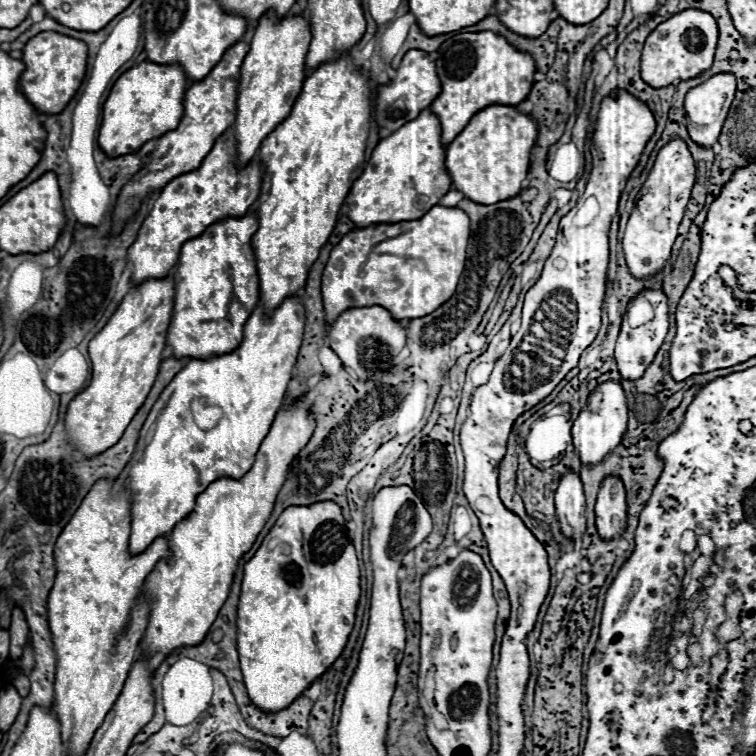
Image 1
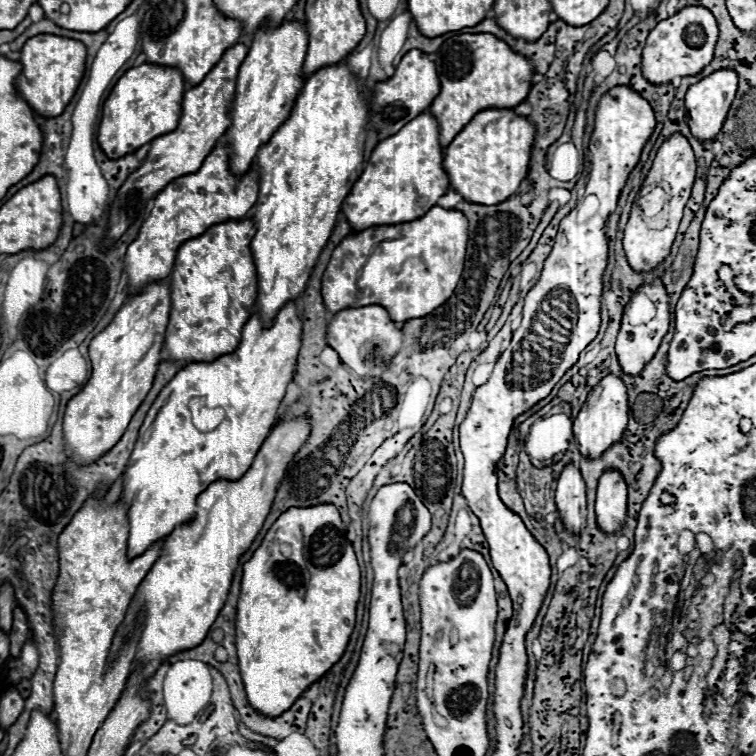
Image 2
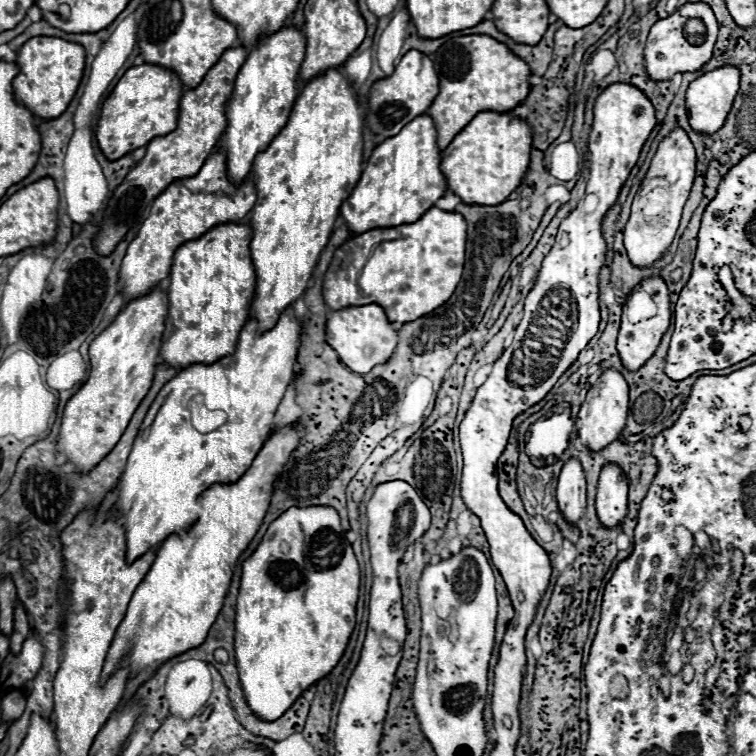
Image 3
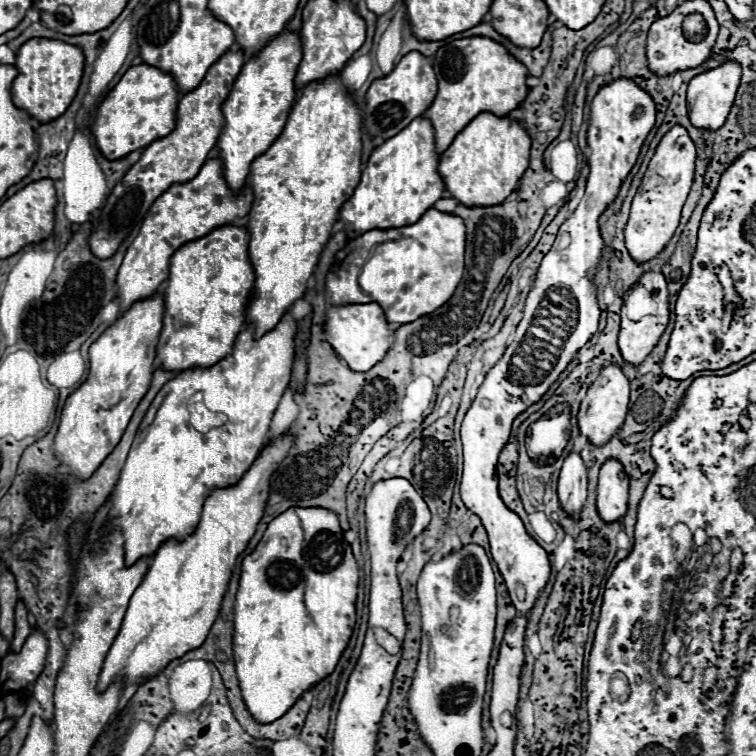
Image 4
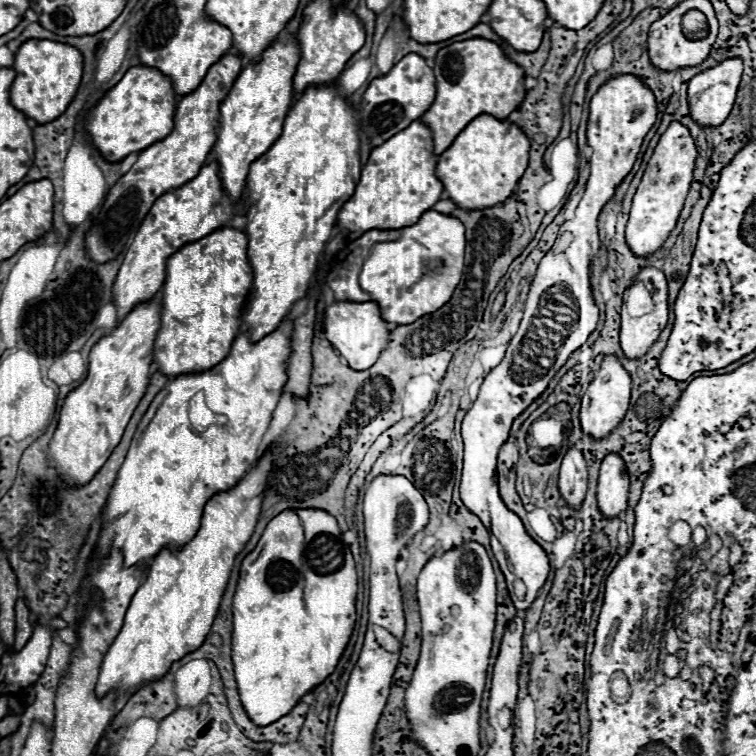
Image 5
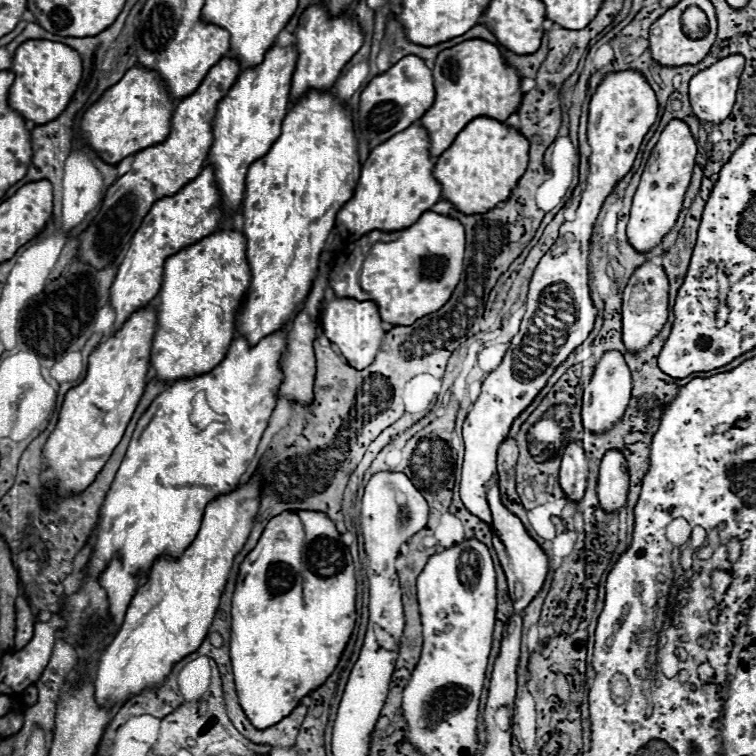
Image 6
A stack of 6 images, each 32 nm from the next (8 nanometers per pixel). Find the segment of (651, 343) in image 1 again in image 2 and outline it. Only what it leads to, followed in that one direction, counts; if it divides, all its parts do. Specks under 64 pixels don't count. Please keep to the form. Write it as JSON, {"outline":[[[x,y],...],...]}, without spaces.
{"outline":[[[654,280],[652,284],[648,286],[642,286],[640,288],[656,306],[656,316],[646,322],[646,324],[640,324],[640,326],[630,326],[624,318],[622,322],[622,328],[620,328],[620,334],[618,334],[618,342],[616,342],[616,356],[618,356],[618,364],[622,366],[622,372],[628,374],[628,376],[638,376],[646,362],[650,362],[650,358],[654,358],[658,346],[662,344],[662,338],[666,336],[668,332],[668,324],[670,324],[670,310],[668,310],[668,294],[664,290],[664,284],[662,280]]]}

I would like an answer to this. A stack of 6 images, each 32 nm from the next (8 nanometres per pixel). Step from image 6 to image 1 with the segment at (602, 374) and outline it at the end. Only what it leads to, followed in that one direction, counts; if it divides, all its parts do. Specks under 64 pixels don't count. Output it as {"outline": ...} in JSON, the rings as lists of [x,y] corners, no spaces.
{"outline":[[[604,382],[598,384],[596,390],[590,394],[586,408],[580,412],[572,426],[572,442],[574,448],[578,450],[578,458],[584,466],[600,464],[616,446],[622,442],[622,436],[626,432],[626,422],[628,422],[628,408],[626,408],[626,396],[624,390],[618,382]]]}

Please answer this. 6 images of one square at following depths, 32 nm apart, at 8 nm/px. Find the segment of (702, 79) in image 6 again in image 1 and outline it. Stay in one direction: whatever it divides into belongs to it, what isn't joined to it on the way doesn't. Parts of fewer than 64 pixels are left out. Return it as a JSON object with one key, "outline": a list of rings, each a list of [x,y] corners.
{"outline":[[[716,74],[716,76],[712,76],[708,82],[704,82],[702,86],[692,88],[692,90],[686,94],[686,102],[684,102],[686,128],[688,128],[690,138],[692,138],[698,146],[710,150],[710,148],[718,142],[722,124],[724,124],[724,120],[726,120],[726,114],[728,114],[728,110],[730,110],[732,100],[734,100],[734,92],[736,92],[736,78],[734,78],[732,74]]]}

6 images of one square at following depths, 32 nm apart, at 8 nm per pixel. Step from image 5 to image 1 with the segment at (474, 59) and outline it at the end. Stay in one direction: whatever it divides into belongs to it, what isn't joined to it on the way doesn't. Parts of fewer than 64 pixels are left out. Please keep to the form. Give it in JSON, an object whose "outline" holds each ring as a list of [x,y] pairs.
{"outline":[[[466,32],[448,38],[440,46],[440,58],[436,60],[438,76],[442,80],[442,92],[432,102],[430,110],[440,118],[442,142],[450,144],[470,122],[470,118],[490,104],[516,106],[532,90],[536,64],[532,54],[520,52],[510,46],[496,32]]]}

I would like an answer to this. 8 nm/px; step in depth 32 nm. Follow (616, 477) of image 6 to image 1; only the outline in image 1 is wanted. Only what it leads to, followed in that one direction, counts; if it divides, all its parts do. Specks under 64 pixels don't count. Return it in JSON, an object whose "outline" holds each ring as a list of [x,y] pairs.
{"outline":[[[614,476],[606,478],[600,486],[600,494],[596,500],[596,528],[602,540],[618,540],[626,530],[626,490],[624,484]]]}

